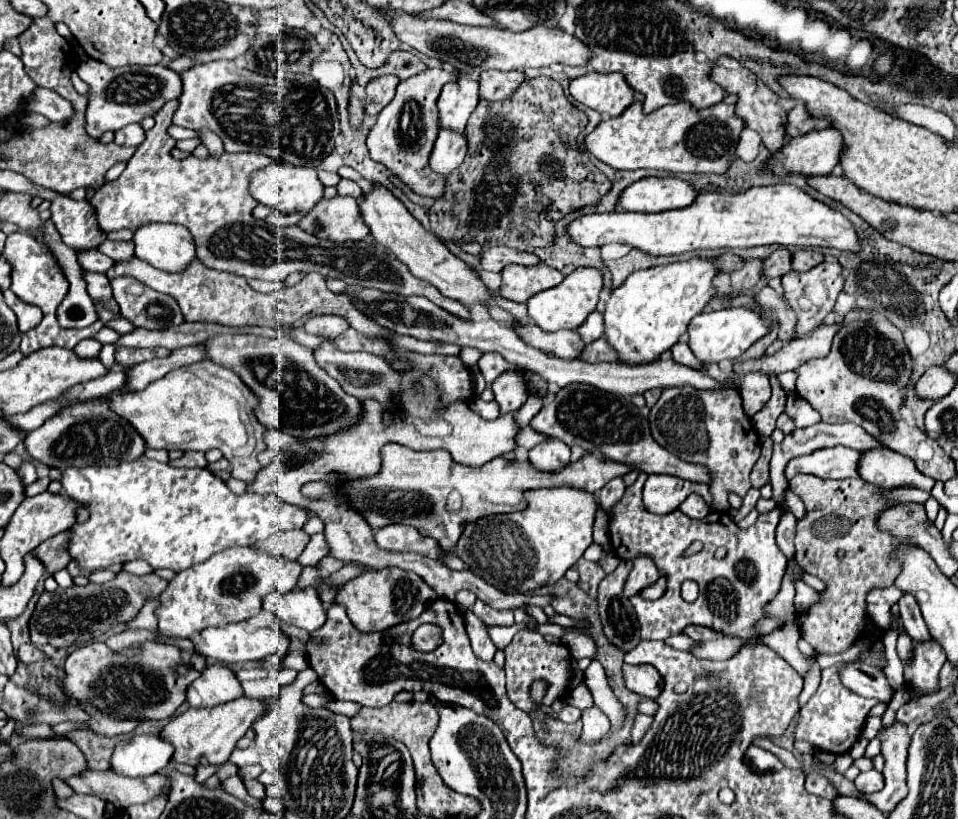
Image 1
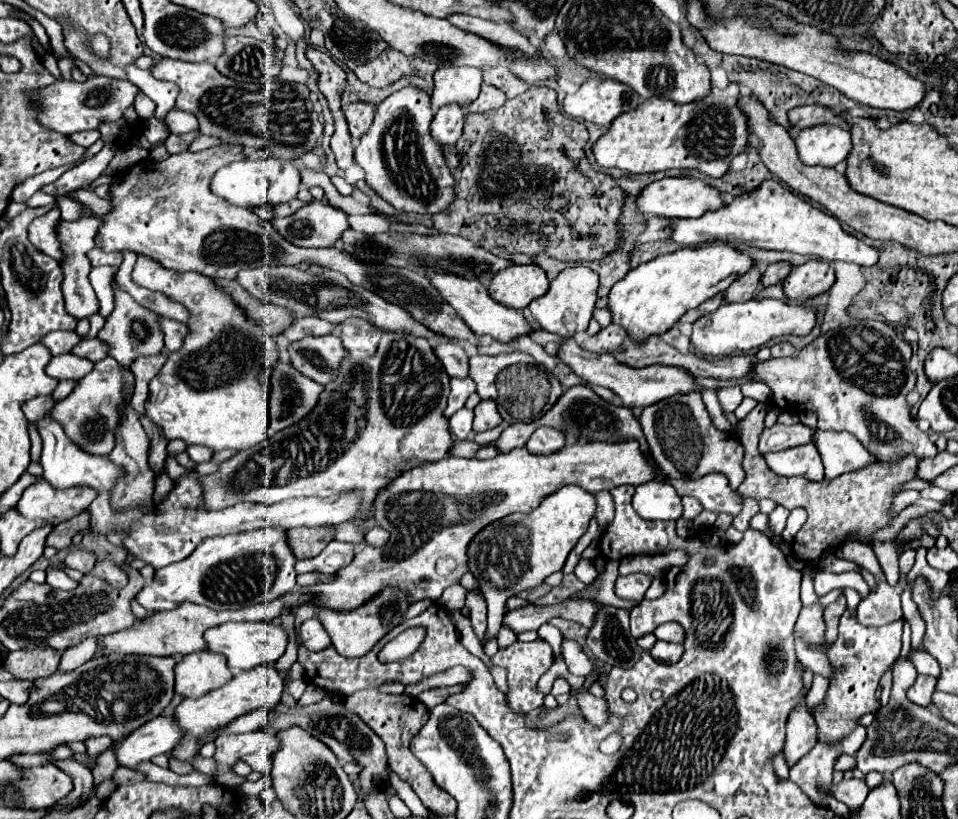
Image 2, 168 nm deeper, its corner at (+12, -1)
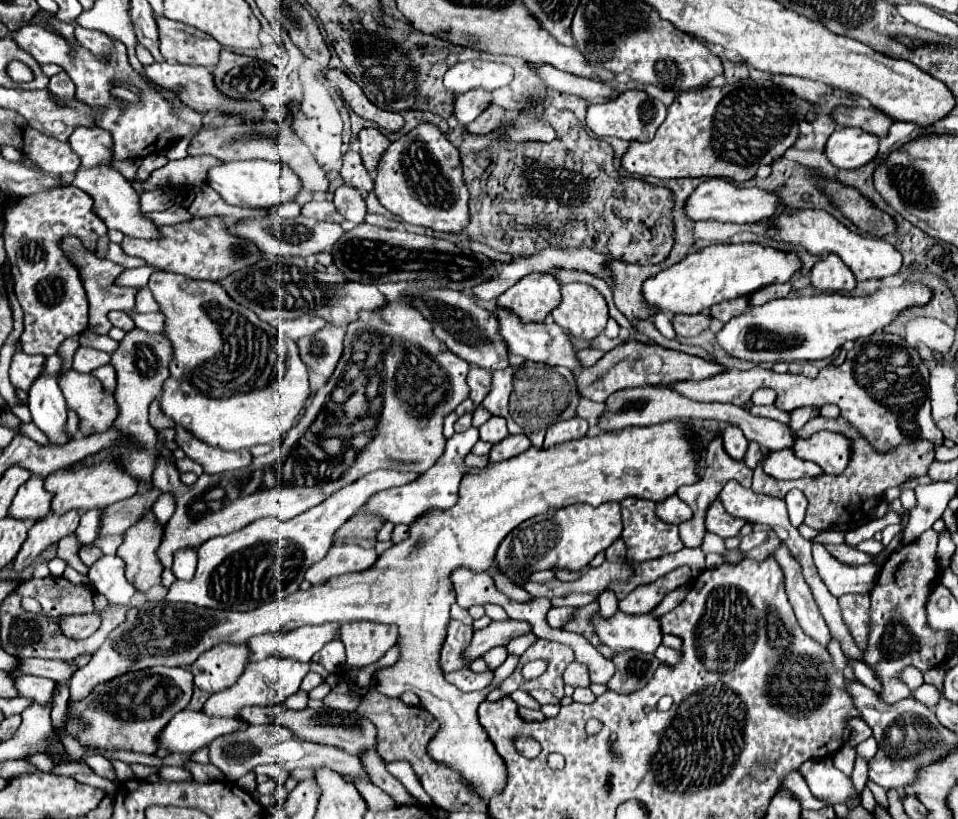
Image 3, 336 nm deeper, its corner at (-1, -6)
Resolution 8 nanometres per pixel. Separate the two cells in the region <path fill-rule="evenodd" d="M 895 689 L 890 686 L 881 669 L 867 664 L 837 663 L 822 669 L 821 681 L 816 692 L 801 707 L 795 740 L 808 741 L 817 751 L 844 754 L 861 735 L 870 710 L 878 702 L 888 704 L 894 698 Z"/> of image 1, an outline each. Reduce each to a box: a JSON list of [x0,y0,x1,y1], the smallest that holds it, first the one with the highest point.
[[840,663,895,704],[795,663,879,755]]

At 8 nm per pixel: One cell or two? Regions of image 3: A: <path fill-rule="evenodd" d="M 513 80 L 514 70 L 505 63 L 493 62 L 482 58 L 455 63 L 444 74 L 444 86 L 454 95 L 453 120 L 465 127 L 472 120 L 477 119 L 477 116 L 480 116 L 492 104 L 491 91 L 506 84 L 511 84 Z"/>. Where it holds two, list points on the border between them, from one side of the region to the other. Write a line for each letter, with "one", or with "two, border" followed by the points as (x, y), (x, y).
A: two, border (490, 91), (482, 86), (476, 86), (461, 94), (454, 95)

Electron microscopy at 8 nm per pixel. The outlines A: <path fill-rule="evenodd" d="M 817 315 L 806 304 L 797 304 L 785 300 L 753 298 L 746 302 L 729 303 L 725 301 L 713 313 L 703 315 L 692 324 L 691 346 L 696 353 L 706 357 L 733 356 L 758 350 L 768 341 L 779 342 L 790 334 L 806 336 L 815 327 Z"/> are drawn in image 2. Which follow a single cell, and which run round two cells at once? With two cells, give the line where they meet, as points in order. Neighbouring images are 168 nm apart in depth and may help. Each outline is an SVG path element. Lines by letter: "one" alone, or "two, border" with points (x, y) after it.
A: one

